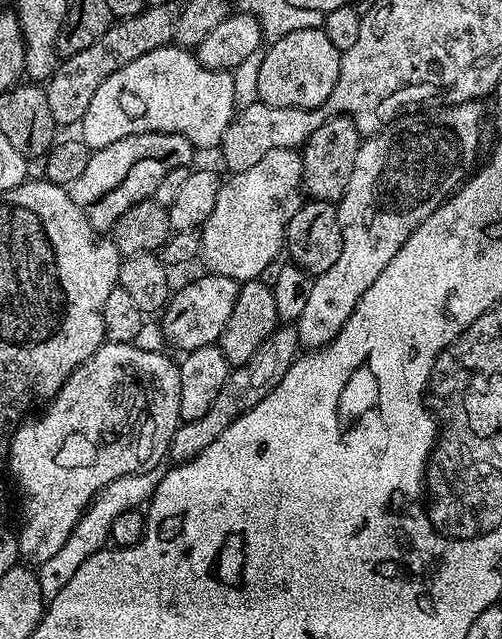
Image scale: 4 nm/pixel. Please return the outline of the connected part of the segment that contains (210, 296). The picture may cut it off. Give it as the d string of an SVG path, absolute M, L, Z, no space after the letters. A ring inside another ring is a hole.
M203 274L197 280L189 282L185 288L171 293L170 299L162 309L158 323L164 332L164 339L169 345L181 348L187 354L202 346L216 344L223 332L223 327L230 319L241 285L225 276ZM164 316L164 317L163 317Z

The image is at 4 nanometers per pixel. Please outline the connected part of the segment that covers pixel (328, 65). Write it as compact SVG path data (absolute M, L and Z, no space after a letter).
M323 28L310 30L294 30L285 36L277 36L263 55L260 56L260 69L258 70L258 94L263 103L283 108L318 108L330 98L330 90L334 90L334 82L338 82L341 53L326 38Z

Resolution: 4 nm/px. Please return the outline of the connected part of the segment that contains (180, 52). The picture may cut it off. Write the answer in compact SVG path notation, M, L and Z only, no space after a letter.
M169 46L150 50L150 54L142 54L142 58L134 58L122 70L110 74L98 91L94 99L81 118L78 125L79 139L90 150L110 146L110 142L118 142L127 136L142 134L143 132L173 132L182 134L192 144L193 149L215 149L226 134L226 126L230 126L233 116L238 111L234 98L234 78L232 72L225 70L210 70L196 61L195 55L184 47Z

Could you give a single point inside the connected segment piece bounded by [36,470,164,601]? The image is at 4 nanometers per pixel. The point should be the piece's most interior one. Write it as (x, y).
(91, 533)

